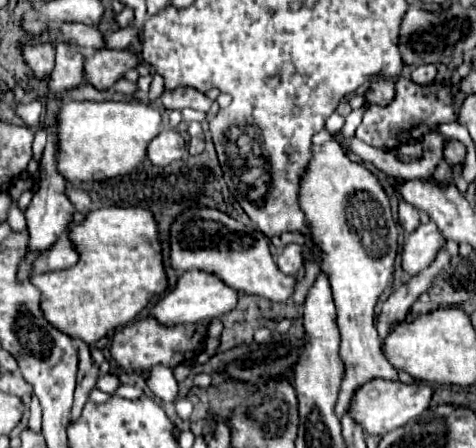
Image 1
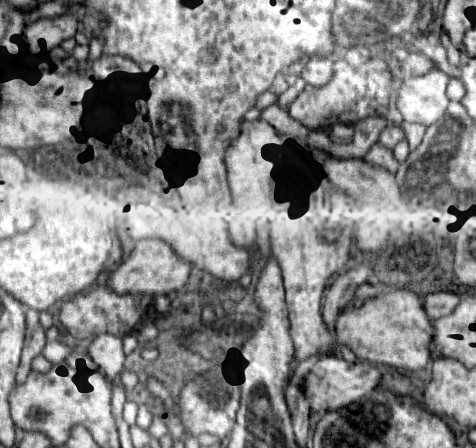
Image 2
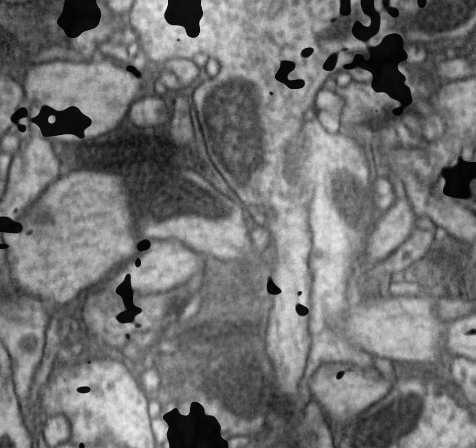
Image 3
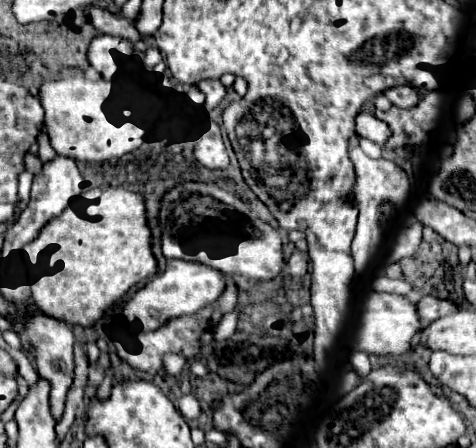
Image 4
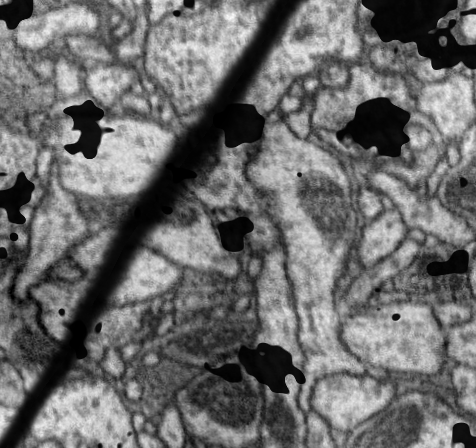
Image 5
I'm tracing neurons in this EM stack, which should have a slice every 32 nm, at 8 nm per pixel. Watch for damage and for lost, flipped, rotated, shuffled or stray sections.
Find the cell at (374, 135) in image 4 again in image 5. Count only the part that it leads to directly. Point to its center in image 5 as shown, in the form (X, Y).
(293, 104)

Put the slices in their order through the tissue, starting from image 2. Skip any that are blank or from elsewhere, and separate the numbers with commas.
2, 1, 5, 3, 4

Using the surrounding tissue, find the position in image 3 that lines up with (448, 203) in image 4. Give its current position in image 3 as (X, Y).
(461, 205)

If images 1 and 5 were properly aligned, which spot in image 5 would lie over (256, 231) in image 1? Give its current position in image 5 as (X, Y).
(197, 204)

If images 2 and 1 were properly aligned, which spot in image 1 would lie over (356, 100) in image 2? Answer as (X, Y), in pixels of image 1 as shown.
(422, 119)

